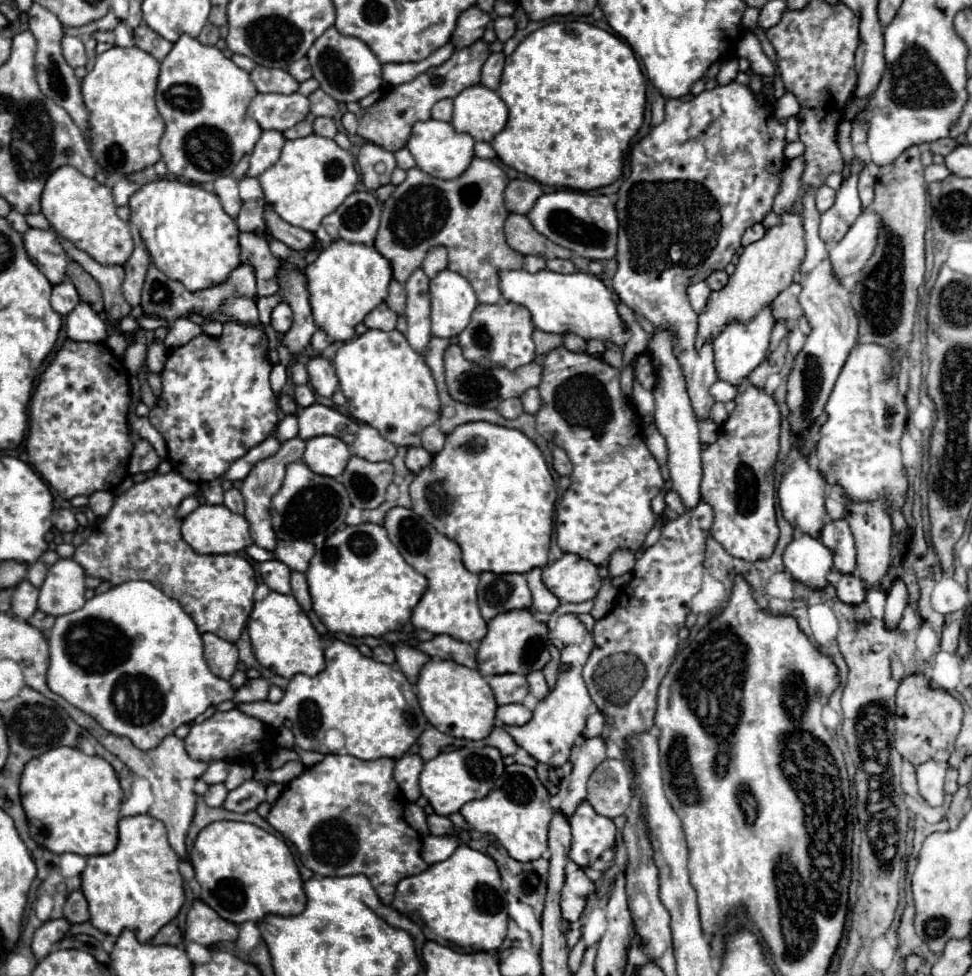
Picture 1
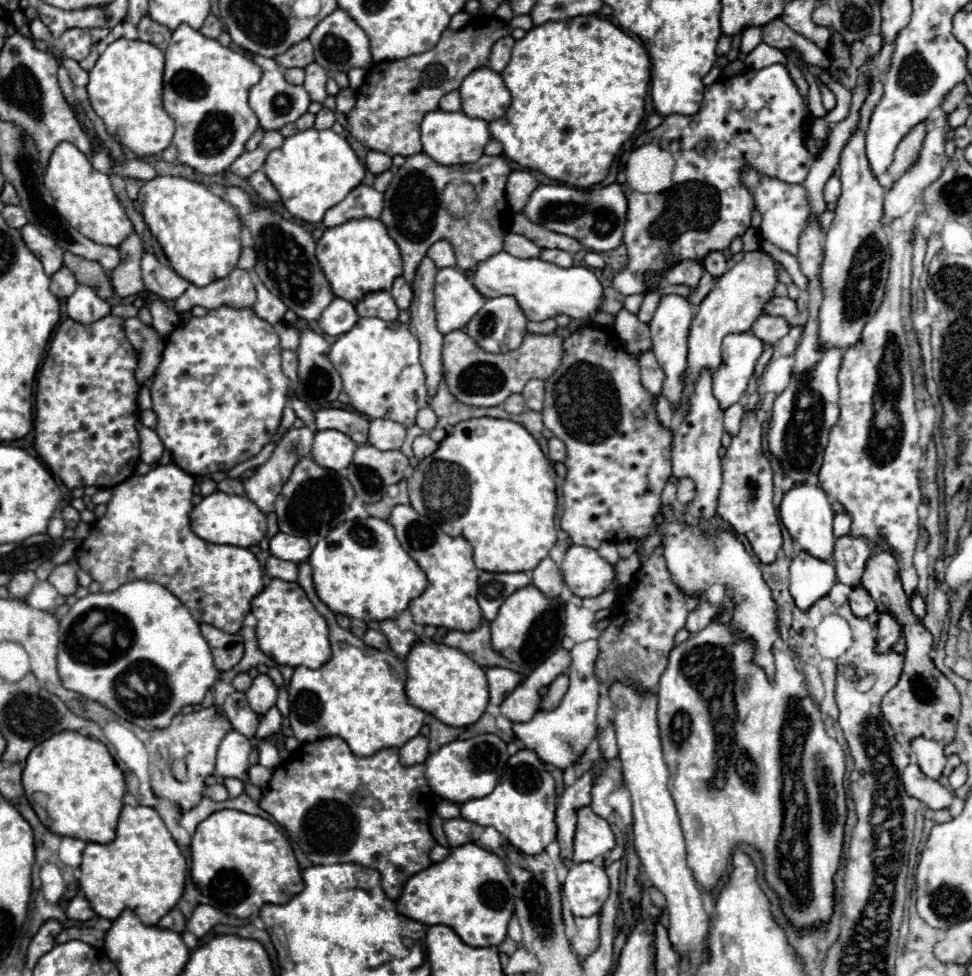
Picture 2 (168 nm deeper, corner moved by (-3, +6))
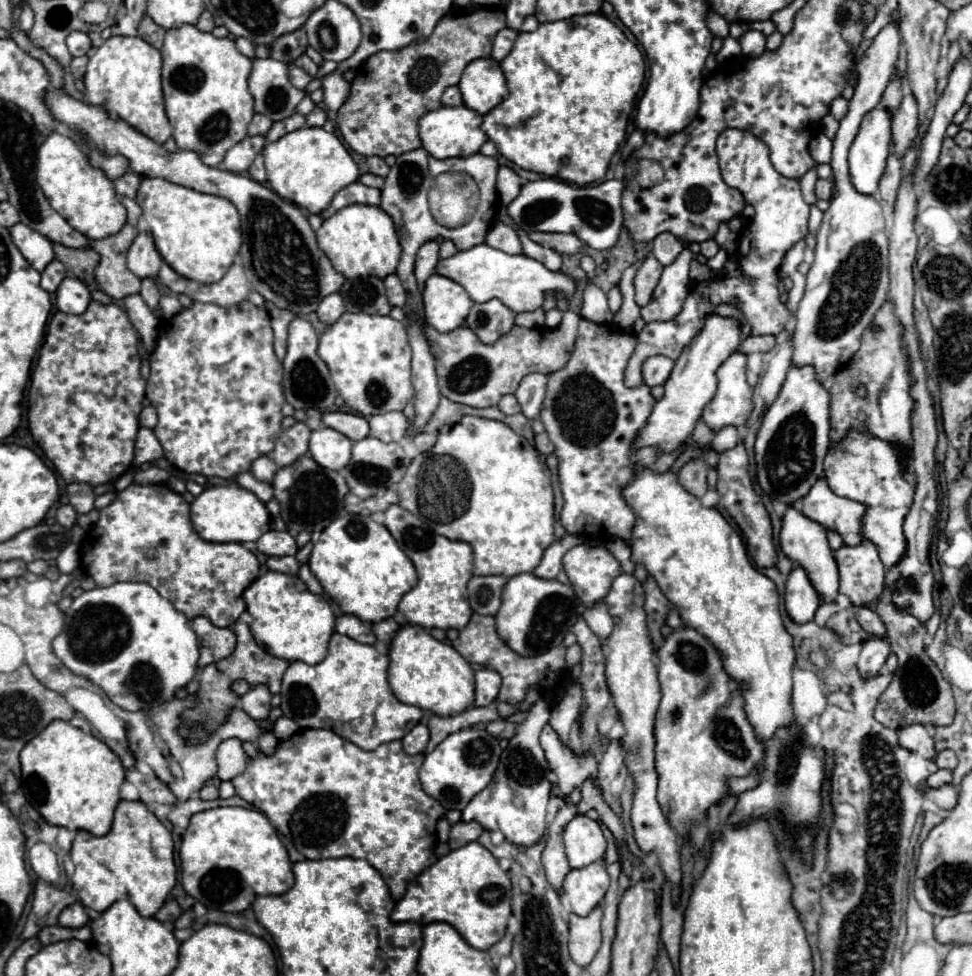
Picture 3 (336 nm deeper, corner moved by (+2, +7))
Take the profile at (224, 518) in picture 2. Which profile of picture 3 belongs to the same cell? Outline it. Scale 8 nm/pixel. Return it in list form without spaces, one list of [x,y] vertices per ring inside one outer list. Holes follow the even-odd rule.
[[[237,484],[213,486],[203,490],[191,504],[191,524],[207,542],[257,542],[269,530],[269,512],[265,504]]]

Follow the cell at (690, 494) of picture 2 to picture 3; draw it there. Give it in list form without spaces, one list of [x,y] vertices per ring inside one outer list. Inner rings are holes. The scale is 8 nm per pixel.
[[[691,460],[681,468],[679,484],[695,498],[701,498],[707,492],[707,478],[705,476],[707,476],[707,464],[703,460]]]

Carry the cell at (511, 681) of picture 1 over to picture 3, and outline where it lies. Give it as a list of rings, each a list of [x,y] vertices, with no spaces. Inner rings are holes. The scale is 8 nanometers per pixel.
[[[481,668],[475,674],[475,706],[489,706],[499,694],[501,678],[491,668]]]

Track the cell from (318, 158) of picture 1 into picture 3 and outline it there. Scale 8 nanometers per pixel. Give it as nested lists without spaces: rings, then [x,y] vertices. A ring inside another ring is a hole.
[[[299,128],[271,142],[263,150],[269,186],[287,202],[305,208],[311,214],[323,212],[333,196],[359,178],[359,168],[341,140],[323,128]]]

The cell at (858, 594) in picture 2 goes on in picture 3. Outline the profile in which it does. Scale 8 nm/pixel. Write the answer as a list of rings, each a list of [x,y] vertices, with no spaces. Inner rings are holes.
[[[859,606],[857,610],[857,622],[863,626],[863,630],[867,630],[869,634],[875,636],[885,636],[885,624],[881,622],[881,618],[877,616],[875,610],[871,610],[869,606]]]

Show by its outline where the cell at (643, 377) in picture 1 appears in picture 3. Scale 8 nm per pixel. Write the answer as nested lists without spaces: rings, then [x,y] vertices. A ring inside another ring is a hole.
[[[651,356],[643,362],[641,372],[643,372],[643,382],[653,388],[653,386],[661,386],[665,384],[665,380],[669,378],[673,370],[673,360],[665,358],[665,356]]]

